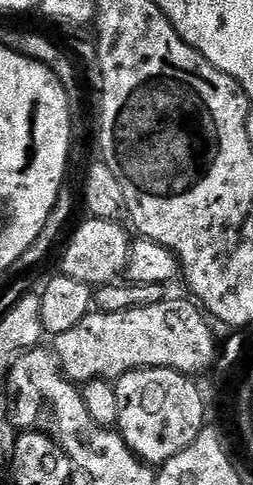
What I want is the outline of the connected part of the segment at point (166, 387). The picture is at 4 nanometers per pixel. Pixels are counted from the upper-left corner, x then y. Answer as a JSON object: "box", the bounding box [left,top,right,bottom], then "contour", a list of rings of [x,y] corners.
{"box":[113,366,208,467],"contour":[[[148,366],[145,370],[133,370],[127,374],[121,374],[113,385],[119,404],[116,429],[128,444],[128,448],[132,448],[134,455],[151,467],[161,467],[163,462],[172,460],[172,456],[184,452],[184,448],[188,448],[195,442],[207,425],[208,407],[200,400],[197,392],[198,386],[195,379],[189,374],[181,374],[168,368]]]}

